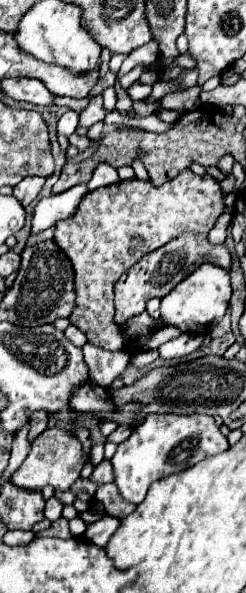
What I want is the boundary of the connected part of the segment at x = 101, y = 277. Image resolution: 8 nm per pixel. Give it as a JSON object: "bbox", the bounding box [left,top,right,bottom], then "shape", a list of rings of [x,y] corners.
{"bbox":[54,170,224,350],"shape":[[[182,170],[162,186],[134,178],[88,192],[74,216],[56,222],[54,234],[54,242],[70,258],[76,272],[74,284],[78,296],[70,322],[88,336],[88,342],[106,350],[122,350],[124,340],[114,322],[114,284],[120,274],[144,254],[168,244],[182,232],[210,232],[224,210],[220,182],[208,174],[196,176],[190,170]]]}

